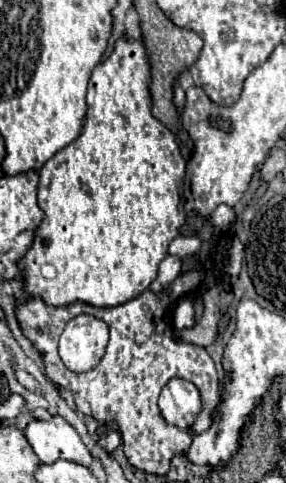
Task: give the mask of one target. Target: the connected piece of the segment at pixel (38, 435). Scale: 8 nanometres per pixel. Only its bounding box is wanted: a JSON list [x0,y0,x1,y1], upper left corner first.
[25,416,93,466]

